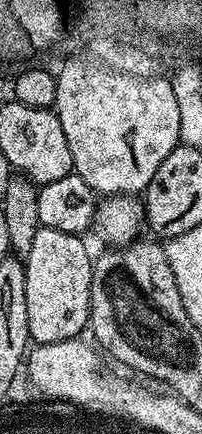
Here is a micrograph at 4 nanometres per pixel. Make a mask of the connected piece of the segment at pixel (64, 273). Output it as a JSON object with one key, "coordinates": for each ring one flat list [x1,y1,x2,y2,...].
{"coordinates":[[39,226,32,249,24,256,28,333,35,344,76,339,90,321,92,254,81,234]]}

